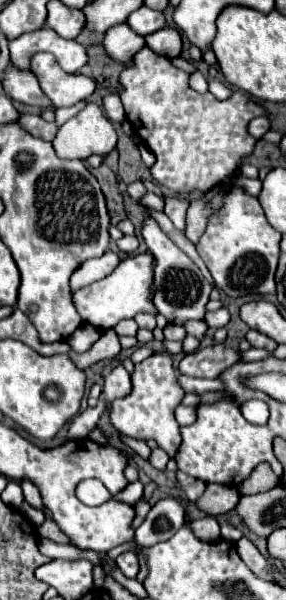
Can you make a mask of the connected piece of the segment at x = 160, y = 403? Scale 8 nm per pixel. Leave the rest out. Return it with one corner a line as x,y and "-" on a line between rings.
154,353
134,367
132,373
132,393
124,399
116,399
110,405
110,421
122,433
134,439
154,439
170,459
176,457
180,447
180,427
174,419
174,409
180,405
184,391
176,383
178,371
172,367
170,355

